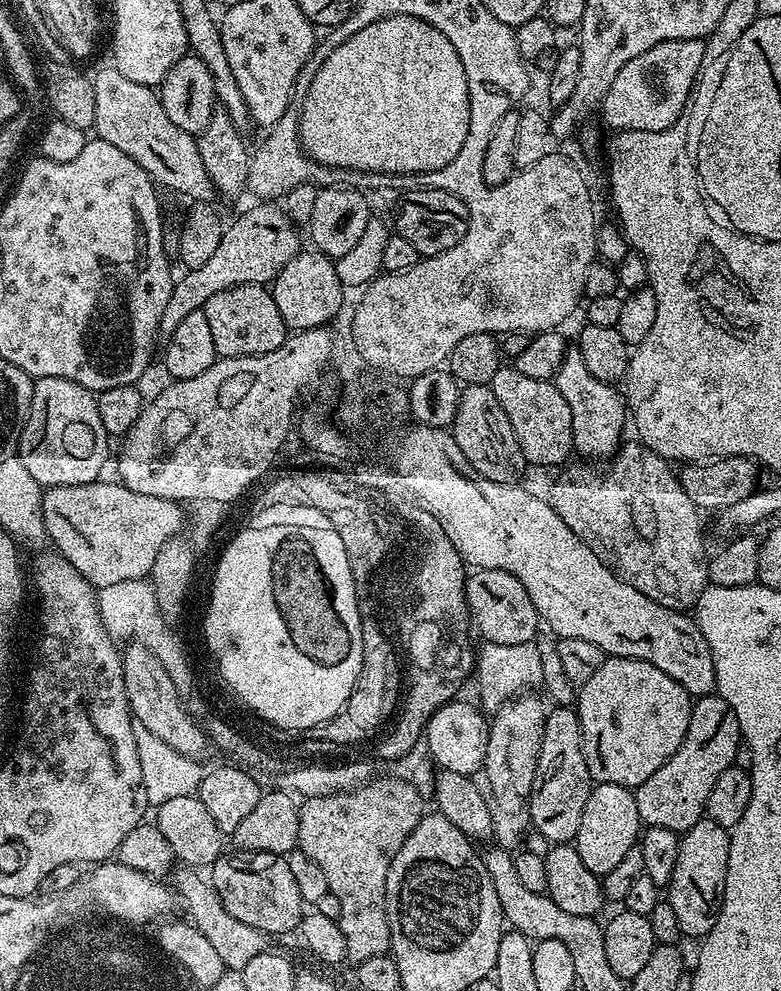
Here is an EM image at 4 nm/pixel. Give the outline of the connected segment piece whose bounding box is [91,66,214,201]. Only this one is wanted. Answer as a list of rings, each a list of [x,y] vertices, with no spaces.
[[[114,66],[102,69],[97,76],[93,75],[91,82],[94,86],[92,128],[99,139],[110,142],[110,146],[118,146],[122,154],[134,158],[134,162],[138,162],[138,166],[146,170],[161,189],[169,188],[172,192],[185,192],[193,201],[213,199],[214,189],[210,182],[210,174],[206,174],[206,166],[202,166],[202,154],[198,154],[197,137],[179,126],[174,126],[174,122],[166,118],[166,110],[162,110],[159,95],[149,85],[130,82],[130,78],[126,78]]]

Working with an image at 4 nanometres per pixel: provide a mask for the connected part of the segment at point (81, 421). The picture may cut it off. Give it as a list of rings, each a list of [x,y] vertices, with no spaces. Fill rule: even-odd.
[[[39,378],[33,383],[32,401],[24,417],[24,428],[20,431],[18,455],[27,472],[42,489],[97,483],[101,479],[100,471],[108,460],[108,443],[110,437],[102,426],[102,418],[98,418],[93,393],[66,378]]]

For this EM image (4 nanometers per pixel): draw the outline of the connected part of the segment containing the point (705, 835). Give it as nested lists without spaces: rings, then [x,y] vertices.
[[[707,818],[699,820],[690,830],[680,836],[678,862],[666,889],[666,899],[678,914],[681,933],[685,937],[703,938],[714,926],[724,901],[726,874],[730,862],[729,829]]]

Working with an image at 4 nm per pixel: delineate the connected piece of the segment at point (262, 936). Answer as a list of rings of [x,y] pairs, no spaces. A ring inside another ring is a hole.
[[[180,870],[177,871],[175,891],[178,893],[178,900],[184,903],[184,908],[188,911],[187,919],[206,936],[210,946],[214,946],[214,951],[218,954],[218,958],[222,958],[225,969],[239,970],[246,966],[246,962],[250,962],[250,958],[256,957],[258,954],[269,951],[269,937],[262,930],[258,930],[254,926],[246,926],[246,922],[238,922],[238,918],[234,918],[234,914],[230,914],[226,910],[226,906],[222,906],[222,902],[217,898],[216,891],[210,887],[209,881],[200,877],[201,873],[196,870]]]

